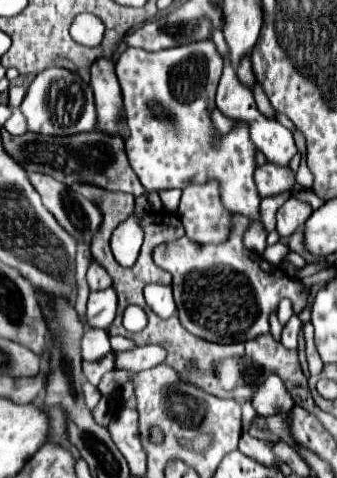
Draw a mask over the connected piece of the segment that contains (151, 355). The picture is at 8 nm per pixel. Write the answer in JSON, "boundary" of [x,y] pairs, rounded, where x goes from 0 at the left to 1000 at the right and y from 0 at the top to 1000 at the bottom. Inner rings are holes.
{"boundary":[[[421,722],[392,734],[344,738],[344,768],[362,772],[398,772],[398,776],[427,776],[439,768],[457,768],[493,751],[493,730],[475,722]]]}

